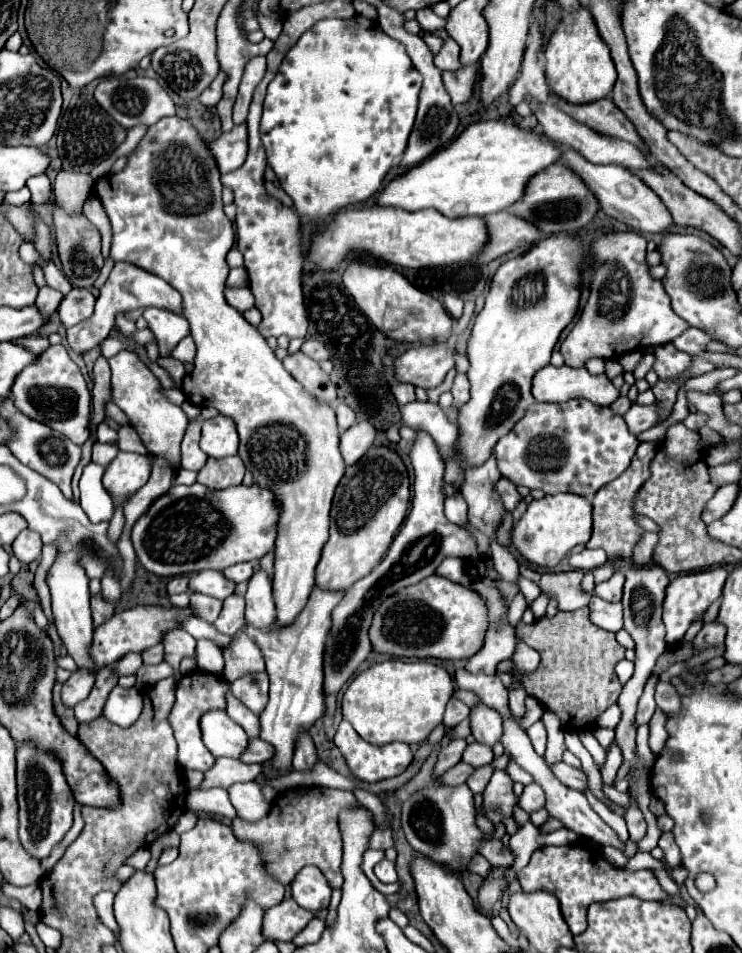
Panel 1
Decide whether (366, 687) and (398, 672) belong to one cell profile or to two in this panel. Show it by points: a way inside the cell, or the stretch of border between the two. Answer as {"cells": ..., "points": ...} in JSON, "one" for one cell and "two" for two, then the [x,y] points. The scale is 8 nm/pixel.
{"cells":"one","points":[[384,688]]}

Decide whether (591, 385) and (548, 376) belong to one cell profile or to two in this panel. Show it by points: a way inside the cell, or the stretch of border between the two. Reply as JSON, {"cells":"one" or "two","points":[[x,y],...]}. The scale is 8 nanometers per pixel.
{"cells":"one","points":[[569,387]]}

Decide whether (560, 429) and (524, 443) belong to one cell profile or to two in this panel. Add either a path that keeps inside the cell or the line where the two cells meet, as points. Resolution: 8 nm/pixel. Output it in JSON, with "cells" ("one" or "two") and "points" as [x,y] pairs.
{"cells":"one","points":[[531,434]]}

